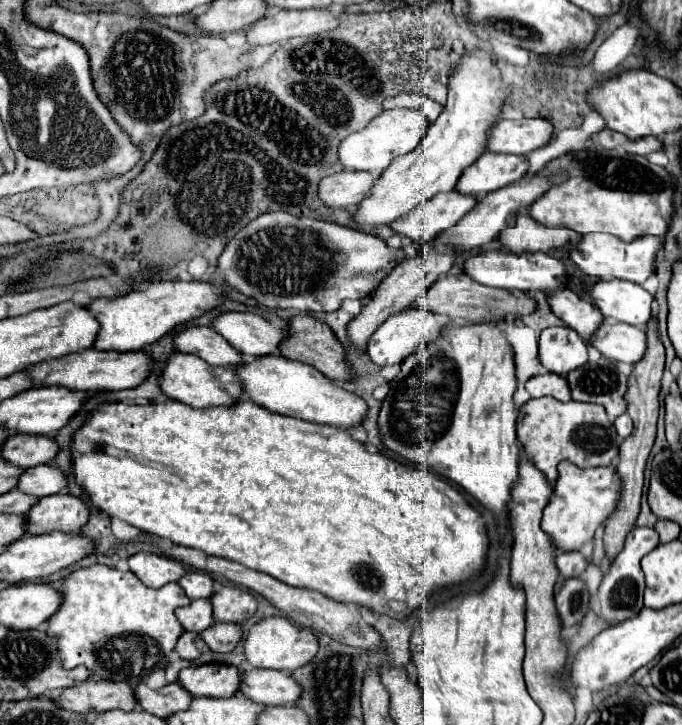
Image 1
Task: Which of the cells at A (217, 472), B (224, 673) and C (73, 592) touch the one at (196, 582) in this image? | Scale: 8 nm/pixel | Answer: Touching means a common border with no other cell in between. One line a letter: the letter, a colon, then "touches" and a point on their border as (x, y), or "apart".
A: apart
B: apart
C: touches (184, 590)

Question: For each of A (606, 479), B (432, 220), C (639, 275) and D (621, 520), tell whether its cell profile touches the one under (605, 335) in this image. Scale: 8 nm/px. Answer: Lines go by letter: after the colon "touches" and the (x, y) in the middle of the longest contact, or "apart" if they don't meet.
A: apart
B: apart
C: apart
D: touches (645, 349)

